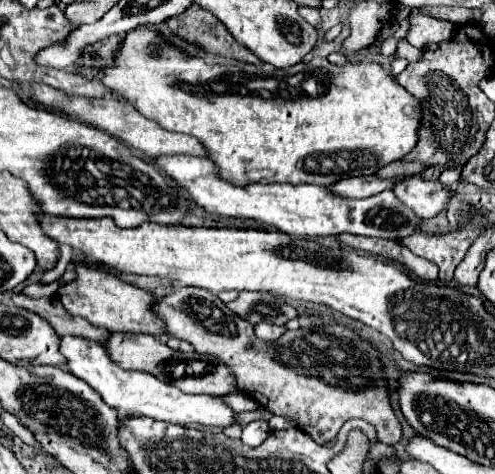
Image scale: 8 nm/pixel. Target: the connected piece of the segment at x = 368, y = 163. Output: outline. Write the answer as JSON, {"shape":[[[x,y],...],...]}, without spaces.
{"shape":[[[137,26],[135,30],[129,30],[123,38],[123,46],[119,46],[119,50],[115,50],[113,54],[113,66],[103,68],[103,86],[107,86],[119,100],[123,102],[131,102],[131,106],[135,106],[135,110],[139,110],[139,114],[143,114],[145,118],[155,118],[155,122],[159,122],[159,126],[163,126],[165,130],[173,130],[173,132],[183,132],[183,134],[191,134],[195,138],[199,138],[199,142],[203,142],[203,146],[207,146],[207,150],[211,150],[211,162],[217,166],[219,176],[229,178],[235,184],[247,184],[249,180],[243,176],[247,170],[251,168],[261,168],[261,170],[269,170],[273,172],[271,178],[265,178],[267,182],[289,182],[289,184],[319,184],[319,186],[329,186],[337,180],[343,178],[353,178],[353,176],[367,176],[367,174],[375,174],[381,166],[395,162],[399,158],[403,158],[407,152],[411,152],[411,148],[417,142],[417,128],[419,128],[419,102],[415,98],[411,98],[411,94],[399,86],[393,76],[389,74],[389,70],[381,64],[375,62],[347,62],[345,66],[335,66],[329,64],[325,58],[313,58],[311,62],[305,64],[305,76],[313,76],[319,78],[321,74],[325,76],[321,80],[323,84],[323,94],[321,96],[309,96],[303,90],[303,62],[289,66],[289,68],[271,68],[265,70],[261,66],[253,66],[253,64],[243,64],[243,66],[225,66],[225,64],[207,64],[203,58],[195,58],[193,54],[187,54],[183,48],[179,46],[171,46],[171,42],[167,40],[165,34],[159,34],[159,30],[155,30],[155,26]]]}

